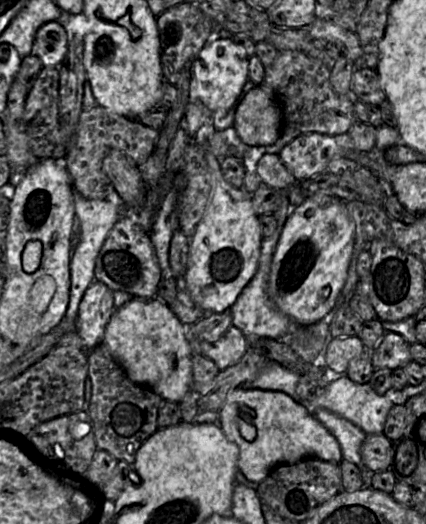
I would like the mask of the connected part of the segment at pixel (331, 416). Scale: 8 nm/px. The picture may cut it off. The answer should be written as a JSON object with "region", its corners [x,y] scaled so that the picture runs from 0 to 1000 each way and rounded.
{"region":[[[739,779],[732,792],[791,838],[803,876],[838,887],[852,903],[857,927],[866,927],[869,899],[854,889],[845,855],[862,828],[815,800],[761,779]]]}

